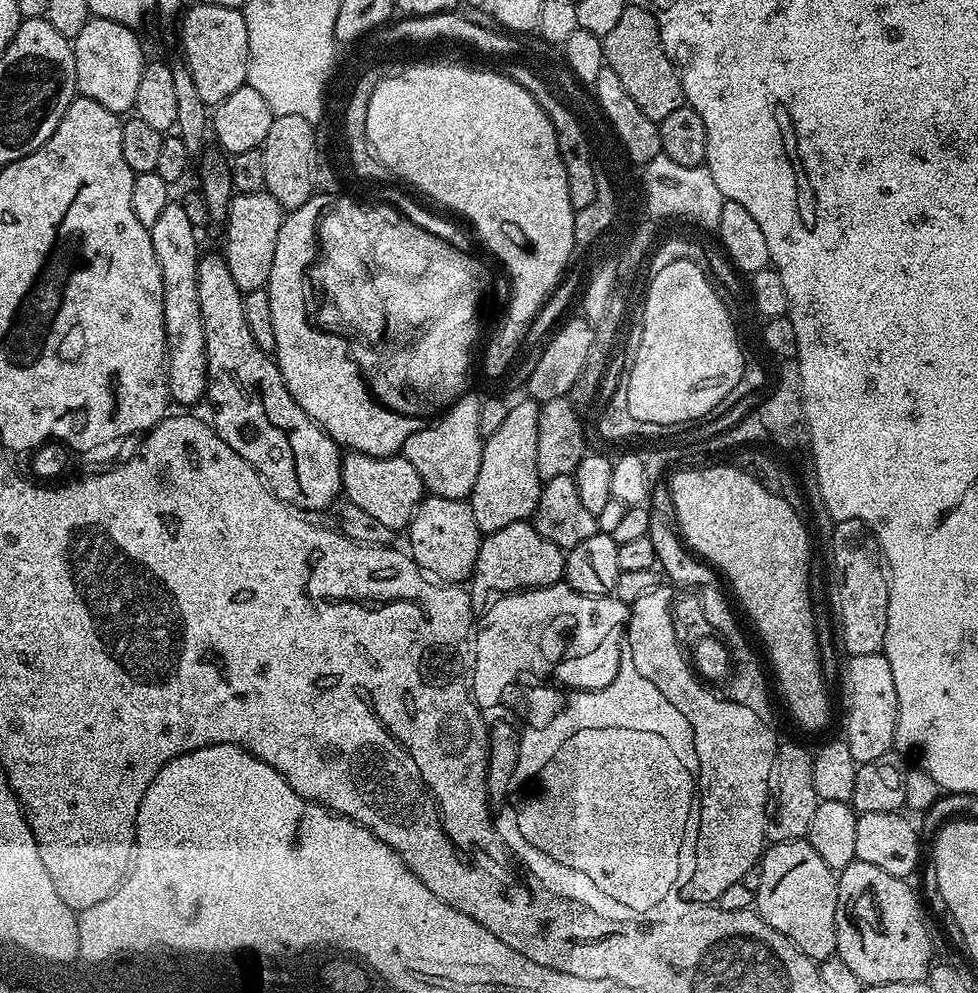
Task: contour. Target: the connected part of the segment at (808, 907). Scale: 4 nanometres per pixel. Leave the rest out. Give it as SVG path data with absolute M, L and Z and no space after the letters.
M807 839L787 840L781 844L772 844L765 851L759 865L760 885L754 888L754 908L760 917L774 930L786 934L790 942L802 950L812 960L831 960L836 956L836 911L838 910L838 876L822 858L818 858L818 850L810 846Z

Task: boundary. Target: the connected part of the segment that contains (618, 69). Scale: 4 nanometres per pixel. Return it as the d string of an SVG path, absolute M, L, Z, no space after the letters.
M634 2L629 3L622 10L622 18L618 18L617 24L610 29L610 34L602 39L606 67L618 74L626 94L634 98L638 110L642 110L646 118L659 122L674 114L674 110L685 107L680 72L662 46L660 27L653 12Z

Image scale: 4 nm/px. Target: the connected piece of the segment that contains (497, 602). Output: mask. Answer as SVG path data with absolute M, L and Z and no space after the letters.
M561 582L549 588L529 588L523 592L510 592L493 599L483 609L480 628L479 656L520 656L520 664L508 664L508 668L530 668L524 660L544 662L544 654L550 650L568 650L568 656L576 650L594 650L594 646L612 630L612 626L626 626L629 605L611 596L587 596L578 594Z

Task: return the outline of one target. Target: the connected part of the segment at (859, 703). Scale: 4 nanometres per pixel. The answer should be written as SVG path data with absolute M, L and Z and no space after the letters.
M883 651L848 656L846 680L847 676L852 705L848 708L846 739L850 754L854 754L857 765L862 765L893 751L898 726L898 690L894 690L894 674L890 674L890 662Z

